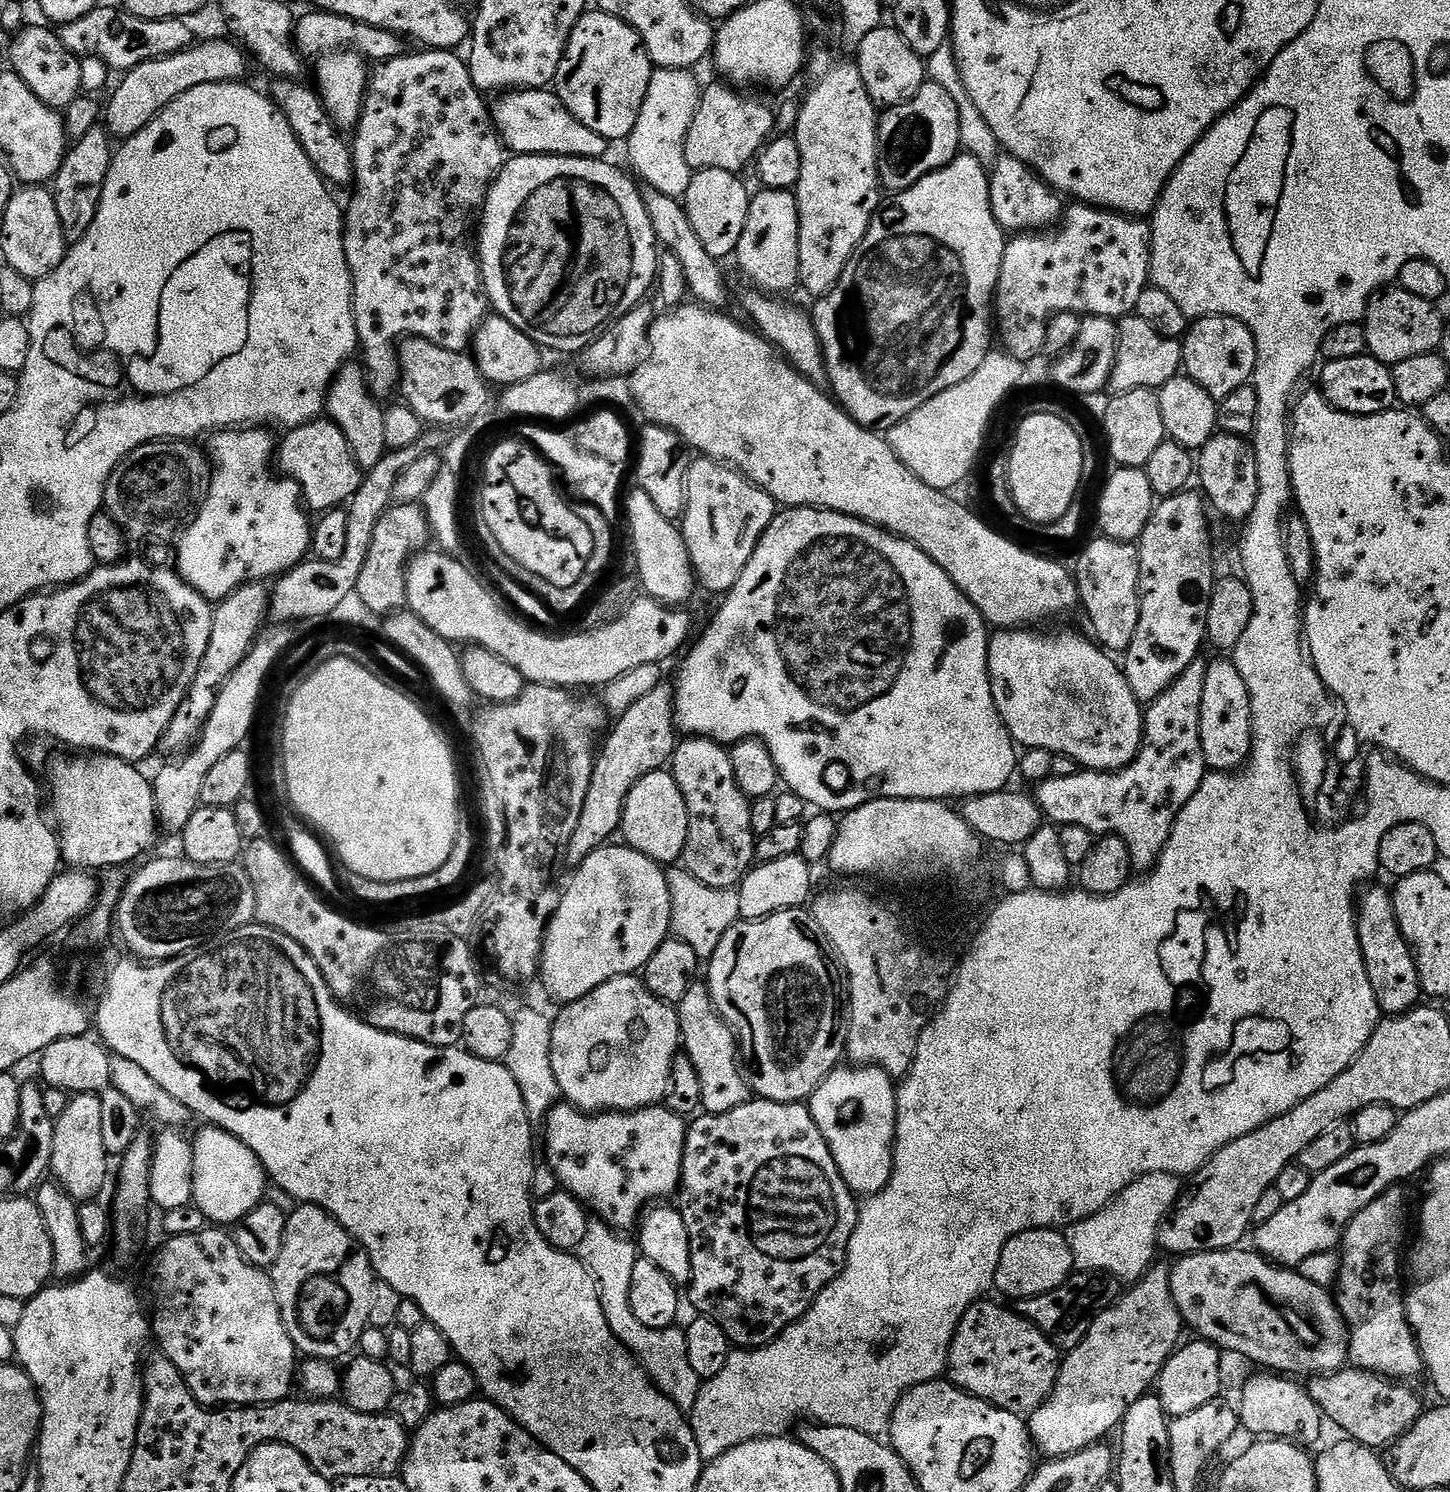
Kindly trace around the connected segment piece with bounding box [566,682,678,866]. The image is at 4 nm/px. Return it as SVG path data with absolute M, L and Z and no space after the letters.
M661 682L654 686L654 690L615 717L595 757L590 790L586 790L586 802L582 802L582 814L578 817L578 826L574 826L574 838L570 838L567 863L580 865L591 852L605 847L615 837L612 835L620 832L630 790L634 790L636 783L646 774L661 771L676 753L677 743L676 693L671 683Z

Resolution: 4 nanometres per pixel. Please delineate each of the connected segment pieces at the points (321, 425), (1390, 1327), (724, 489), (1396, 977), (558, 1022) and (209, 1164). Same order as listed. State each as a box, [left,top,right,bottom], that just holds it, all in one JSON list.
[[278,418,362,514],[1334,1186,1425,1382],[682,458,778,594],[1356,887,1422,1013],[550,975,682,1114],[191,1126,270,1226]]

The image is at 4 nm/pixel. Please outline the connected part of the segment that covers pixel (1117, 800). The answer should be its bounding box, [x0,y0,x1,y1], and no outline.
[1034,658,1209,870]

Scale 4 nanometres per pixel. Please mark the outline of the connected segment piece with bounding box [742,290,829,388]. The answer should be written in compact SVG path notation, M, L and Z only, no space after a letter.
M748 290L742 298L742 306L745 312L752 318L751 323L759 330L773 347L776 347L788 360L789 364L801 373L816 387L827 387L828 368L825 366L824 352L818 338L816 327L811 315L805 310L788 304L782 298L762 293L758 290Z

